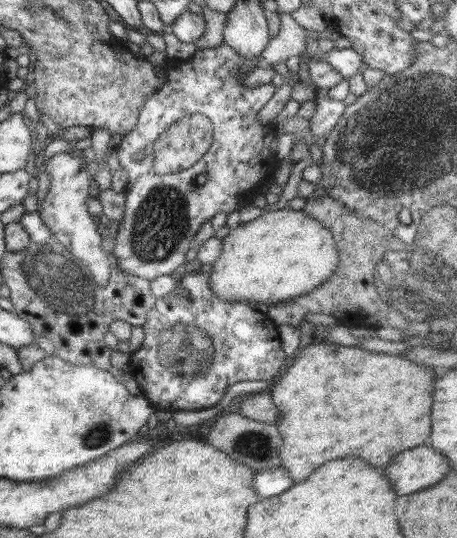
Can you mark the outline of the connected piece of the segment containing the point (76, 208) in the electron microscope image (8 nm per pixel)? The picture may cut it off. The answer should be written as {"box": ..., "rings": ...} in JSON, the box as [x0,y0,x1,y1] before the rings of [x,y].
{"box":[36,153,110,285],"rings":[[[55,153],[50,156],[43,169],[50,176],[50,182],[44,198],[37,201],[36,214],[49,230],[52,240],[84,262],[95,282],[103,285],[109,273],[110,256],[103,252],[98,225],[94,224],[94,220],[87,212],[86,198],[92,189],[90,181],[93,174],[87,169],[88,165],[82,157],[72,157],[68,153]]]}

